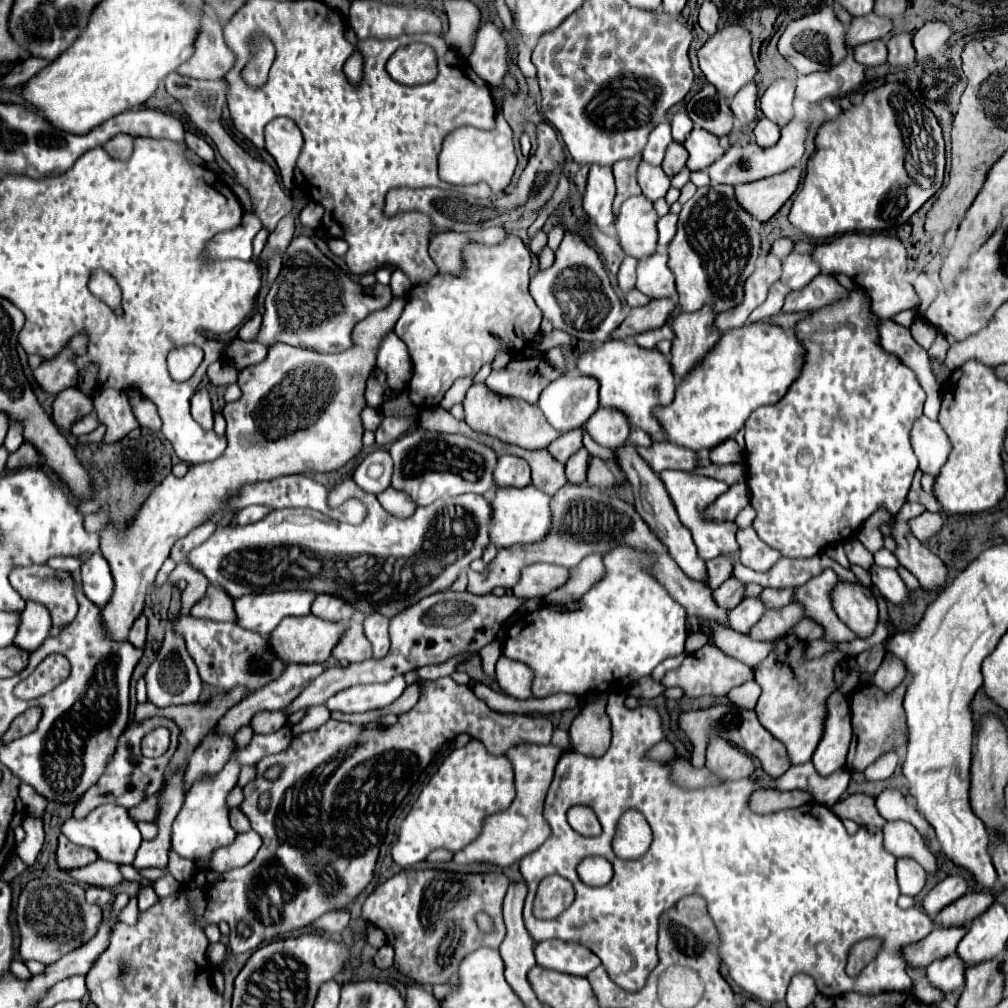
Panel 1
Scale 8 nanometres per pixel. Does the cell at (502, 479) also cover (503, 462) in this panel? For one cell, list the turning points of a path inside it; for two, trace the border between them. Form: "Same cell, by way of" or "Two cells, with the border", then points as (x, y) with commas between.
Same cell, by way of (501, 471)

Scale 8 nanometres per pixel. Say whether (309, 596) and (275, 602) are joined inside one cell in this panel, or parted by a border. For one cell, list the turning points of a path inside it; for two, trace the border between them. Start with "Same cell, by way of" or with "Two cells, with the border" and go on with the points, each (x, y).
Same cell, by way of (292, 600)

